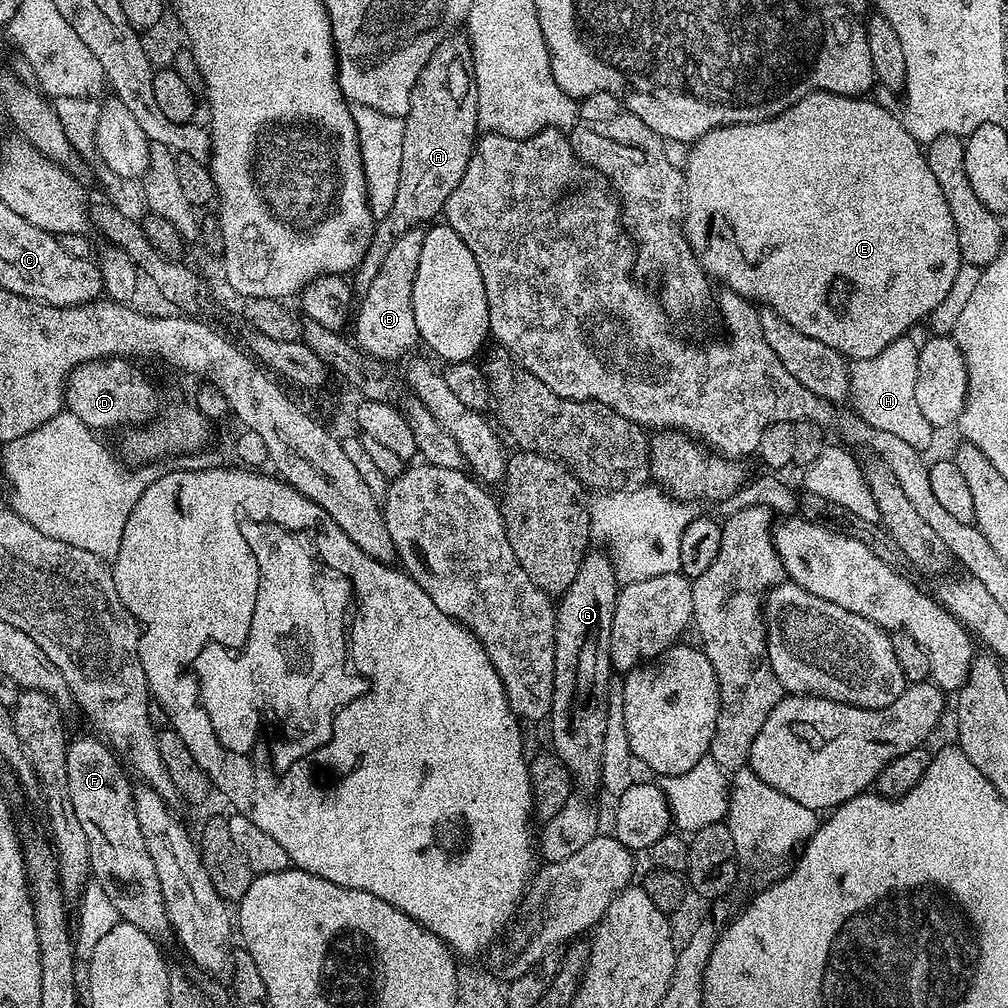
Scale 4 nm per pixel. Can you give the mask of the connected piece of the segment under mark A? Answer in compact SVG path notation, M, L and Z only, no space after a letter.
M467 35L445 36L444 41L434 50L434 54L430 54L430 62L426 62L422 74L418 74L418 82L410 98L410 110L402 119L404 137L402 138L402 166L398 178L398 194L387 216L375 225L368 253L354 270L354 277L356 276L354 288L360 294L370 290L370 282L374 282L378 270L382 270L382 262L386 262L386 254L390 254L390 246L398 237L406 234L406 230L435 221L443 213L450 194L454 194L454 186L458 186L458 182L462 182L462 174L466 174L466 166L470 162L478 139L477 124L479 122L478 86L475 84L472 48Z

